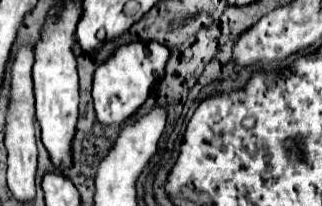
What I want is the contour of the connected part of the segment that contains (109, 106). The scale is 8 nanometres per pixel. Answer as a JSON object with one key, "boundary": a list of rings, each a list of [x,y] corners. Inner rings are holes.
{"boundary":[[[133,41],[115,49],[111,57],[95,71],[93,99],[97,121],[105,125],[117,125],[131,117],[145,103],[153,85],[163,77],[167,59],[169,49],[157,41]]]}

